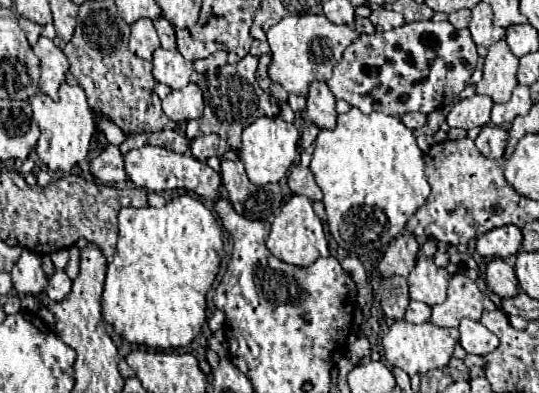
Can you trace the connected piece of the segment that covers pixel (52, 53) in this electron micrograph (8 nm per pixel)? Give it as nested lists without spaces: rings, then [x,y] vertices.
[[[39,37],[39,41],[33,47],[35,55],[41,61],[41,81],[39,81],[39,89],[49,95],[51,99],[59,99],[59,85],[65,81],[65,73],[69,69],[69,61],[63,55],[63,51],[59,47],[55,47],[55,43],[47,37]]]

